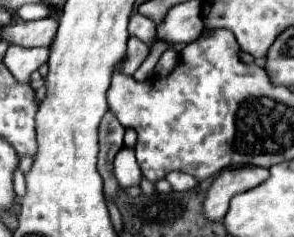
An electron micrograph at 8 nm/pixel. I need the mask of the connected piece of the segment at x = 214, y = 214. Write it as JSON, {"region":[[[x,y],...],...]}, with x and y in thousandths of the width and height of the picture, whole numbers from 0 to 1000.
{"region":[[[871,696],[796,705],[796,713],[755,722],[728,755],[728,772],[714,781],[714,797],[687,848],[687,899],[714,932],[748,932],[769,907],[776,857],[796,823],[864,797],[905,747],[912,747],[912,713],[871,705]]]}

